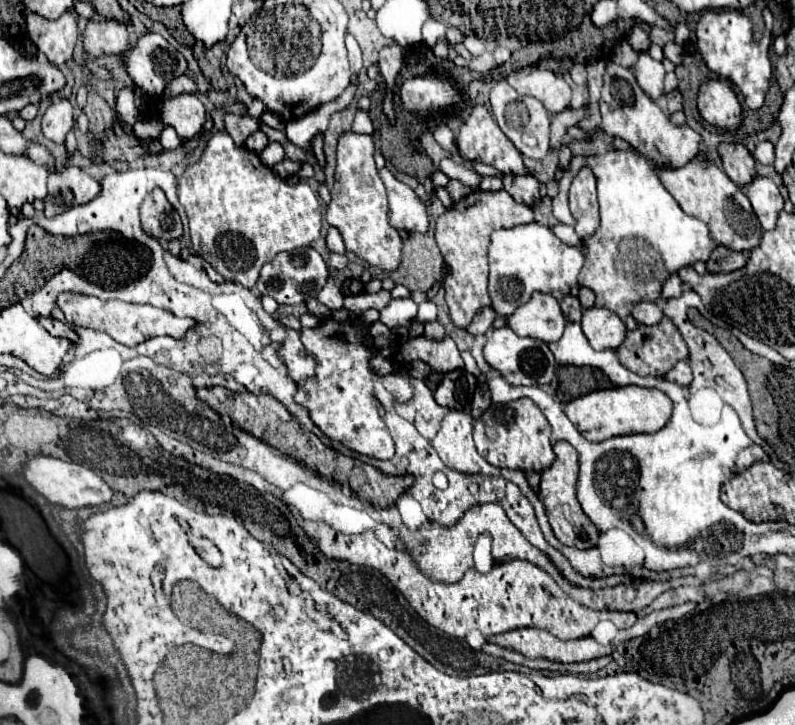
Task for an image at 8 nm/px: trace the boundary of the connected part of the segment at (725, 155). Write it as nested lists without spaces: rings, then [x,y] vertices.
[[[721,144],[719,154],[723,158],[725,174],[741,188],[747,188],[757,178],[755,158],[741,144]]]

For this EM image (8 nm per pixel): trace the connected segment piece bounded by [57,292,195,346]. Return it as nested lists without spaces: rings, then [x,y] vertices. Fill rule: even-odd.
[[[69,292],[57,296],[57,306],[63,310],[69,324],[107,332],[113,340],[117,340],[125,346],[137,346],[143,340],[149,340],[155,336],[183,338],[185,332],[195,324],[195,320],[191,320],[191,318],[177,318],[171,312],[165,312],[165,310],[149,306],[149,304],[127,304],[121,300],[99,300],[95,296],[79,296],[79,294],[69,294]]]

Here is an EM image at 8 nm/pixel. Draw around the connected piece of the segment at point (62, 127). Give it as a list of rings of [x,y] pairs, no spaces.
[[[59,100],[47,108],[43,114],[43,134],[55,144],[63,144],[67,132],[73,128],[73,106],[69,100]]]

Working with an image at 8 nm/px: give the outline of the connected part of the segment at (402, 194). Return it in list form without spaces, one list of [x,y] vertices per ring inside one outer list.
[[[387,168],[379,172],[387,194],[389,194],[389,224],[397,230],[427,232],[429,216],[425,204],[415,196],[415,192],[399,182]]]

